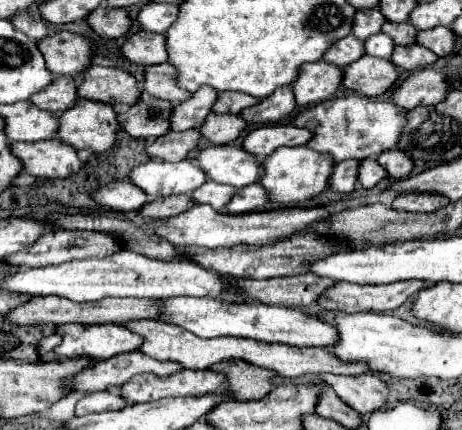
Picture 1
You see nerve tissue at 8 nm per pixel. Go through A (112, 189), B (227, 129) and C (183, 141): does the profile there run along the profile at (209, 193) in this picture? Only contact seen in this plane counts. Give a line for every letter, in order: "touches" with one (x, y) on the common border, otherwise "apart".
A: apart
B: apart
C: apart

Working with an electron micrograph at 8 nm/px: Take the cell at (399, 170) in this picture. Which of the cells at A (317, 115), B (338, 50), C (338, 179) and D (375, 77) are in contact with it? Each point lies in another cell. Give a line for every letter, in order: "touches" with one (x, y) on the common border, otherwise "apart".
A: touches (386, 149)
B: apart
C: apart
D: apart

